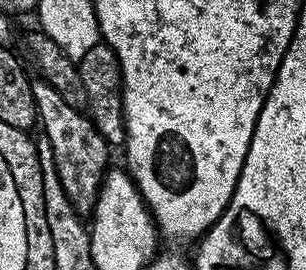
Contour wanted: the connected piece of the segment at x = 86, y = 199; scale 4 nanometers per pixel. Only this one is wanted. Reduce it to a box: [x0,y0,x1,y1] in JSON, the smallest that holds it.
[30,77,112,217]

